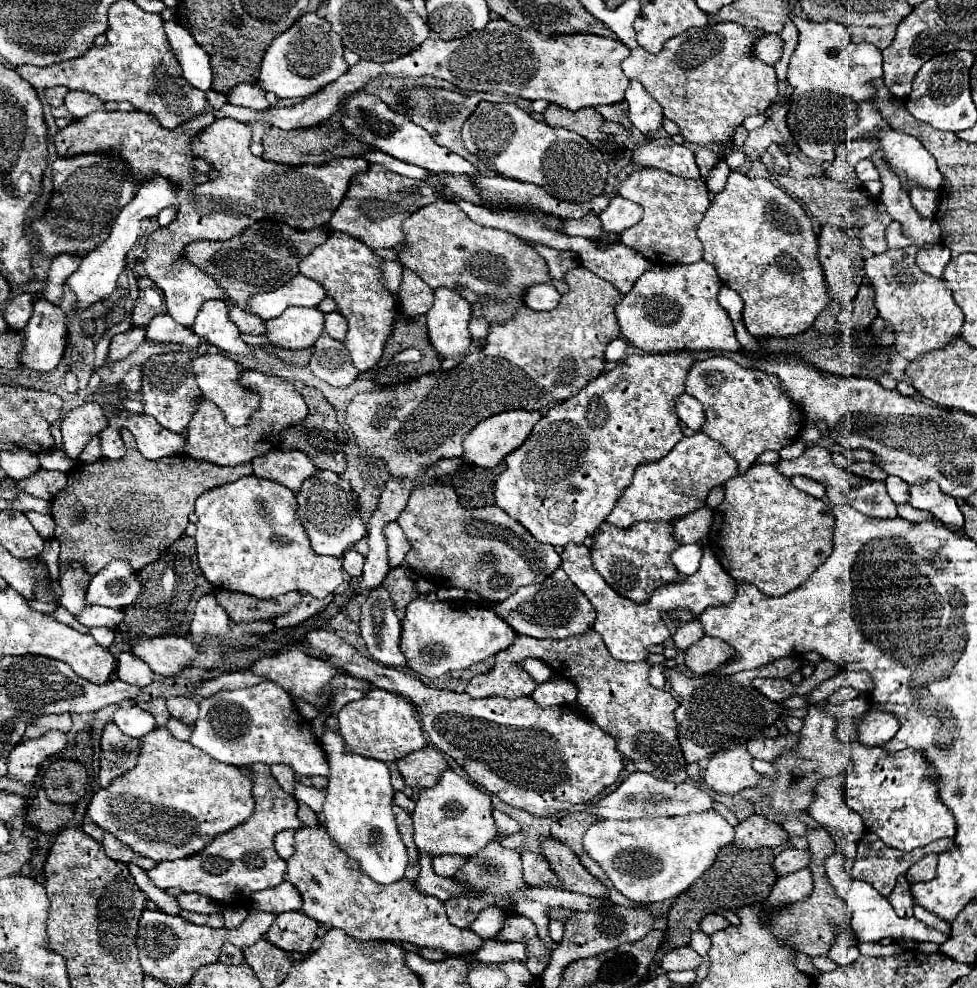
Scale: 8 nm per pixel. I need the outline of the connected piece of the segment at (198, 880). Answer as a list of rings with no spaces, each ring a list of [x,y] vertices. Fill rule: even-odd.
[[[247,765],[243,769],[247,769],[253,779],[253,791],[251,791],[255,799],[253,815],[245,823],[229,829],[223,835],[217,835],[203,851],[185,859],[161,861],[157,867],[147,871],[149,879],[157,887],[161,889],[179,887],[187,893],[189,891],[203,893],[223,905],[245,907],[249,905],[251,893],[275,887],[283,881],[287,865],[273,849],[273,837],[283,829],[299,829],[303,825],[295,815],[297,801],[275,783],[267,765]]]

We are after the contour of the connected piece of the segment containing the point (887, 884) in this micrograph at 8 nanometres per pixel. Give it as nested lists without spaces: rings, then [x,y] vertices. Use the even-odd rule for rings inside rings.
[[[865,833],[861,843],[859,843],[859,849],[857,849],[857,859],[853,863],[853,869],[851,869],[851,875],[855,879],[863,879],[867,883],[871,883],[881,895],[889,895],[891,889],[895,887],[895,881],[897,881],[897,875],[901,873],[907,873],[907,869],[919,861],[921,857],[929,855],[929,853],[941,853],[941,851],[947,851],[953,847],[953,841],[945,839],[945,841],[935,841],[923,849],[915,849],[915,851],[909,851],[909,853],[903,853],[899,849],[893,849],[893,847],[887,847],[879,837],[875,837],[875,833]]]

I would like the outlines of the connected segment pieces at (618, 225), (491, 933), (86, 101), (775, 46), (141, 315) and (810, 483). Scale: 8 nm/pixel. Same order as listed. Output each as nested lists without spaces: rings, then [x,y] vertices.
[[[615,195],[607,209],[603,211],[603,215],[599,215],[601,219],[601,231],[603,235],[607,233],[621,233],[627,227],[633,227],[635,223],[639,223],[643,217],[643,209],[639,205],[633,205],[631,201]]]
[[[485,907],[479,917],[473,921],[471,929],[483,937],[483,939],[495,939],[495,935],[499,933],[499,929],[503,927],[503,921],[505,921],[505,911],[499,909],[499,907]]]
[[[67,93],[65,107],[75,117],[81,119],[93,111],[133,111],[131,103],[103,103],[91,93]]]
[[[761,35],[753,45],[753,55],[759,57],[765,65],[775,65],[781,59],[783,41],[777,35]]]
[[[147,277],[137,278],[137,285],[139,288],[139,297],[132,313],[133,327],[148,325],[153,315],[157,313],[153,309],[153,306],[154,308],[161,308],[160,306],[153,305],[153,290],[156,290],[159,295],[163,296],[162,291]]]
[[[797,475],[797,477],[793,477],[791,481],[793,481],[793,485],[795,485],[797,489],[801,489],[803,493],[807,493],[807,495],[811,495],[811,497],[821,499],[821,497],[825,495],[823,485],[817,483],[817,481],[813,481],[813,479],[809,479],[809,477],[799,477],[799,475]]]

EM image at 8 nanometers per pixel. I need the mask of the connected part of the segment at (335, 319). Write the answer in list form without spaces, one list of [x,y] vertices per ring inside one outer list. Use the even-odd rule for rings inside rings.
[[[327,313],[325,315],[325,333],[337,341],[345,341],[347,319],[341,313]]]

